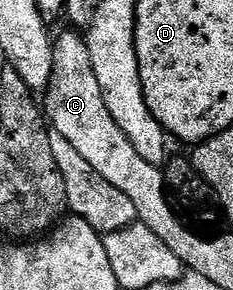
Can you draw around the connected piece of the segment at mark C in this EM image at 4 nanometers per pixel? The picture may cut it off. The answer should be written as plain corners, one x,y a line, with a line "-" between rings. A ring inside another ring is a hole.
68,30
59,37
57,35
53,44
53,75
44,92
46,95
43,96
43,108
48,122
60,138
75,145
75,149
86,158
87,163
95,169
95,173
99,173
99,177
103,177
103,181
111,181
111,185
115,185
115,189
123,189
123,193
127,193
127,197
131,197
131,201
135,201
137,218
147,225
147,229
157,227
161,231
161,207
165,207
169,203
162,168
151,165
151,161
143,161
143,157
139,157
139,153
135,153
135,145
131,145
131,141
127,139
123,129
111,115
111,109
107,109
105,94
103,89
99,89
101,76
90,40
80,30

